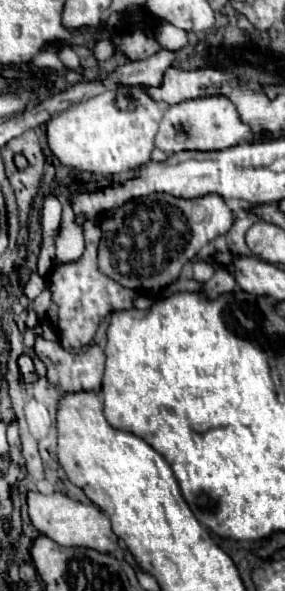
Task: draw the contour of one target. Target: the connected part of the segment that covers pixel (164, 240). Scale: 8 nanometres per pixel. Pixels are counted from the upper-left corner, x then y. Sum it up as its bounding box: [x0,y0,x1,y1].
[98,194,234,292]

